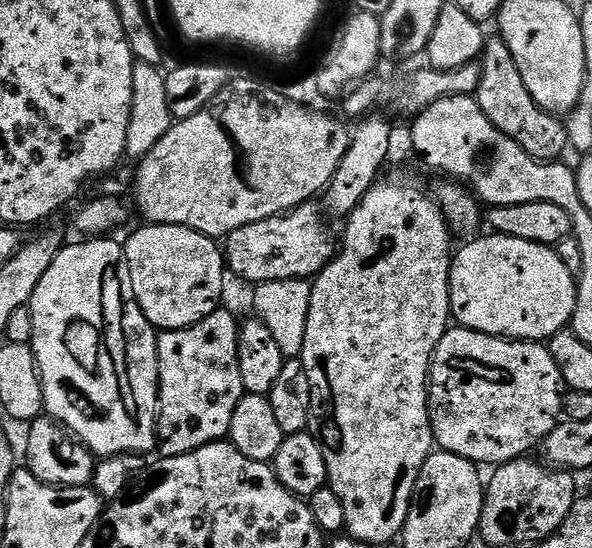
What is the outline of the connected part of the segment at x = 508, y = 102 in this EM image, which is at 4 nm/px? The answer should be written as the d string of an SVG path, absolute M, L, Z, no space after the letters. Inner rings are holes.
M491 36L487 40L486 48L482 50L480 60L482 62L482 78L476 94L480 111L484 111L484 115L488 115L488 119L492 119L492 123L501 133L508 135L508 139L520 143L520 147L524 147L524 151L528 151L528 155L532 155L537 161L558 161L561 153L567 152L568 149L565 124L555 114L540 108L536 99L532 99L532 95L528 95L528 87L524 87L524 78L516 68L516 59L512 59L512 51L508 51L508 43L504 43L501 36Z

